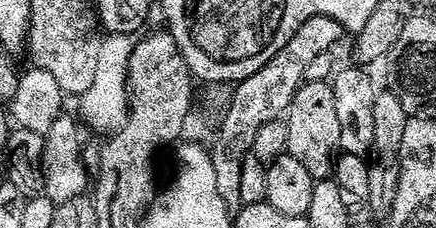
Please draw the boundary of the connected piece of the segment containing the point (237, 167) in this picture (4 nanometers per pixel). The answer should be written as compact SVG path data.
M311 16L295 28L295 36L259 68L259 72L251 72L241 82L232 87L230 107L226 115L212 135L213 146L209 150L211 164L215 168L215 188L219 188L219 196L223 196L226 207L237 208L242 205L239 196L239 172L243 172L243 159L250 153L256 142L256 134L265 122L280 119L286 113L304 79L307 64L320 53L334 49L336 42L343 35L343 27L331 16Z

